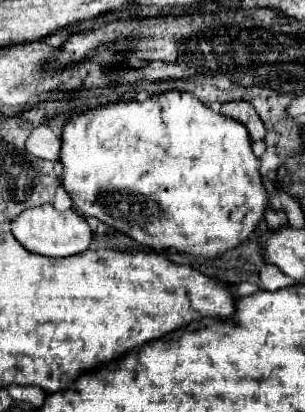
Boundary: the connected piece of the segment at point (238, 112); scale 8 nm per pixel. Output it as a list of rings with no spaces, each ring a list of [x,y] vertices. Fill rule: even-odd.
[[[233,101],[233,103],[225,103],[223,107],[221,107],[221,113],[225,115],[225,117],[231,117],[231,119],[237,119],[237,121],[241,121],[245,127],[247,127],[247,131],[249,131],[249,135],[251,135],[251,141],[259,141],[259,139],[263,139],[263,135],[265,135],[265,127],[263,127],[263,121],[259,119],[259,115],[255,113],[255,109],[251,107],[251,103],[247,103],[247,101]]]

